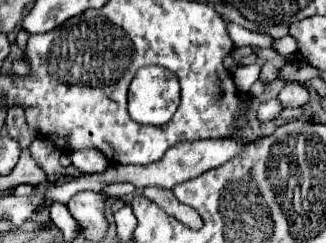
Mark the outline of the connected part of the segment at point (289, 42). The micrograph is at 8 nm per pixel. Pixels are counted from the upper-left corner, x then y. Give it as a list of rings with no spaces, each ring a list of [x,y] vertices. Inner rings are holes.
[[[286,35],[286,37],[274,39],[272,49],[274,49],[274,51],[278,51],[280,55],[292,55],[292,53],[296,51],[296,41],[294,41],[290,35]]]

